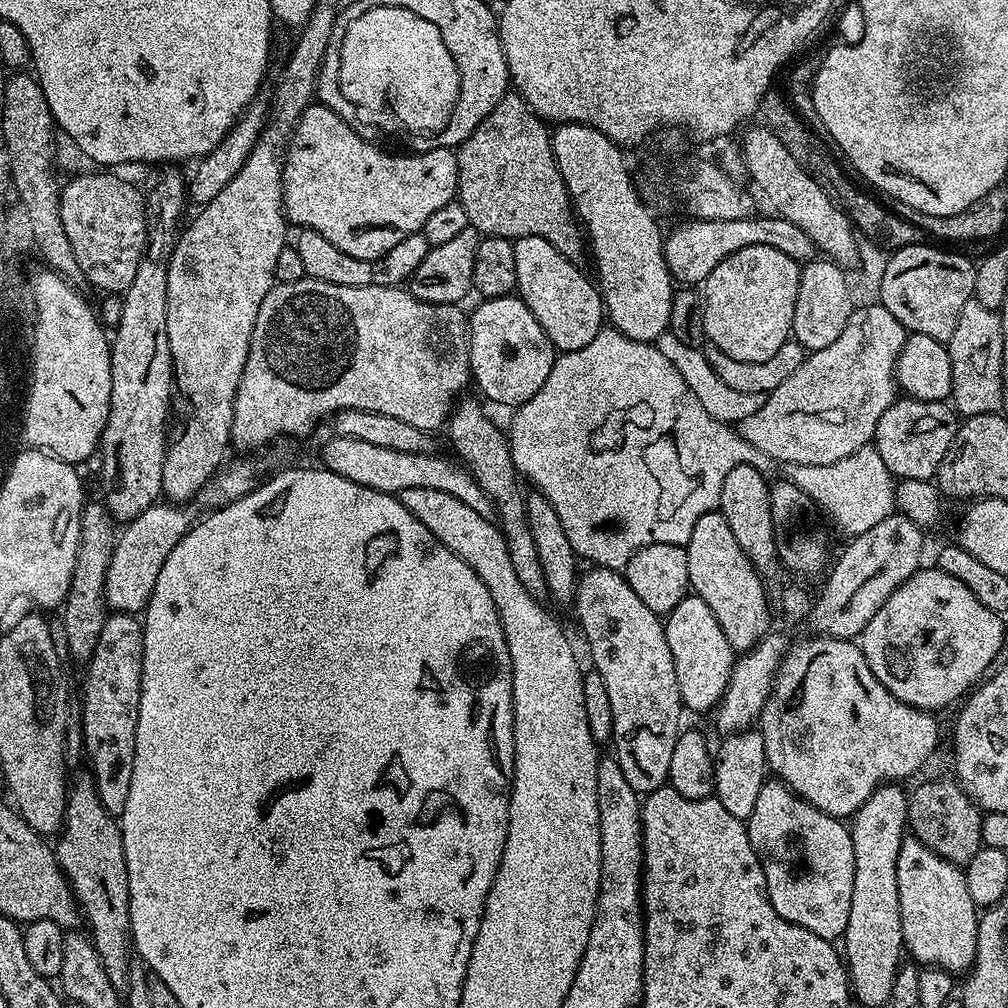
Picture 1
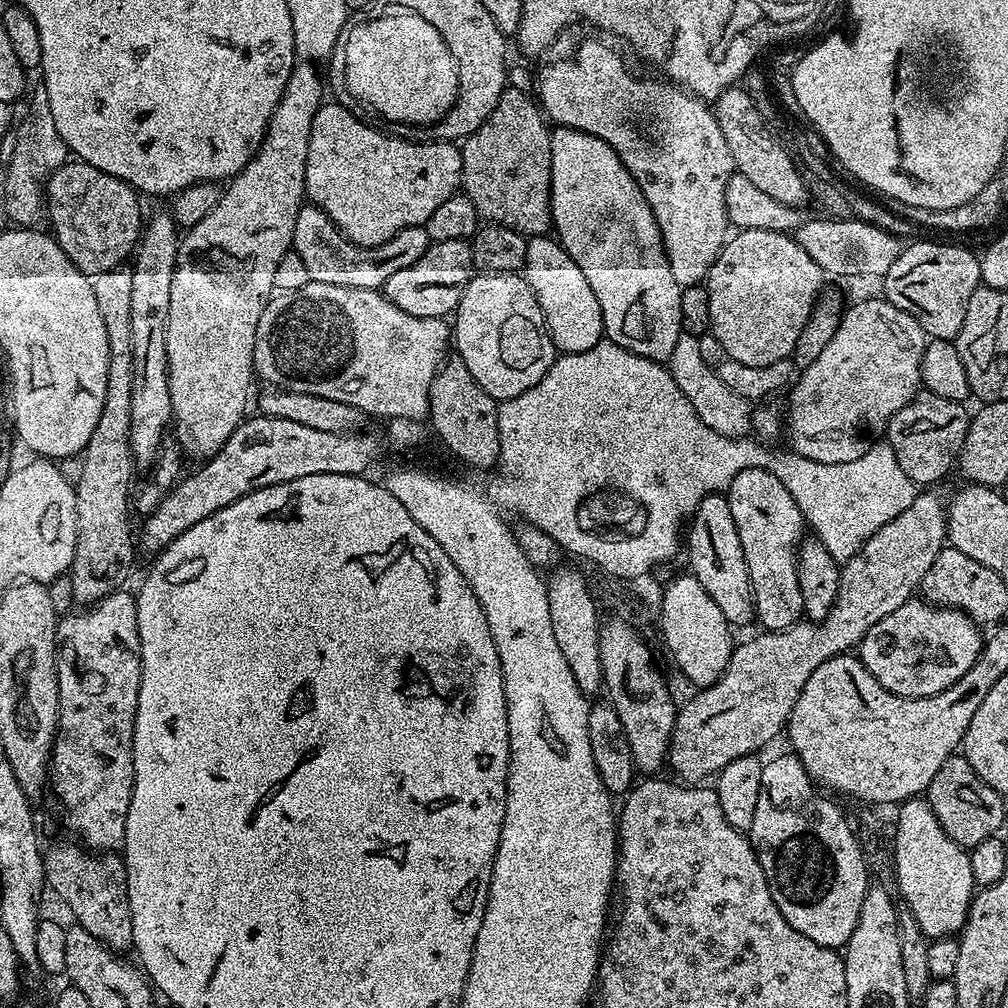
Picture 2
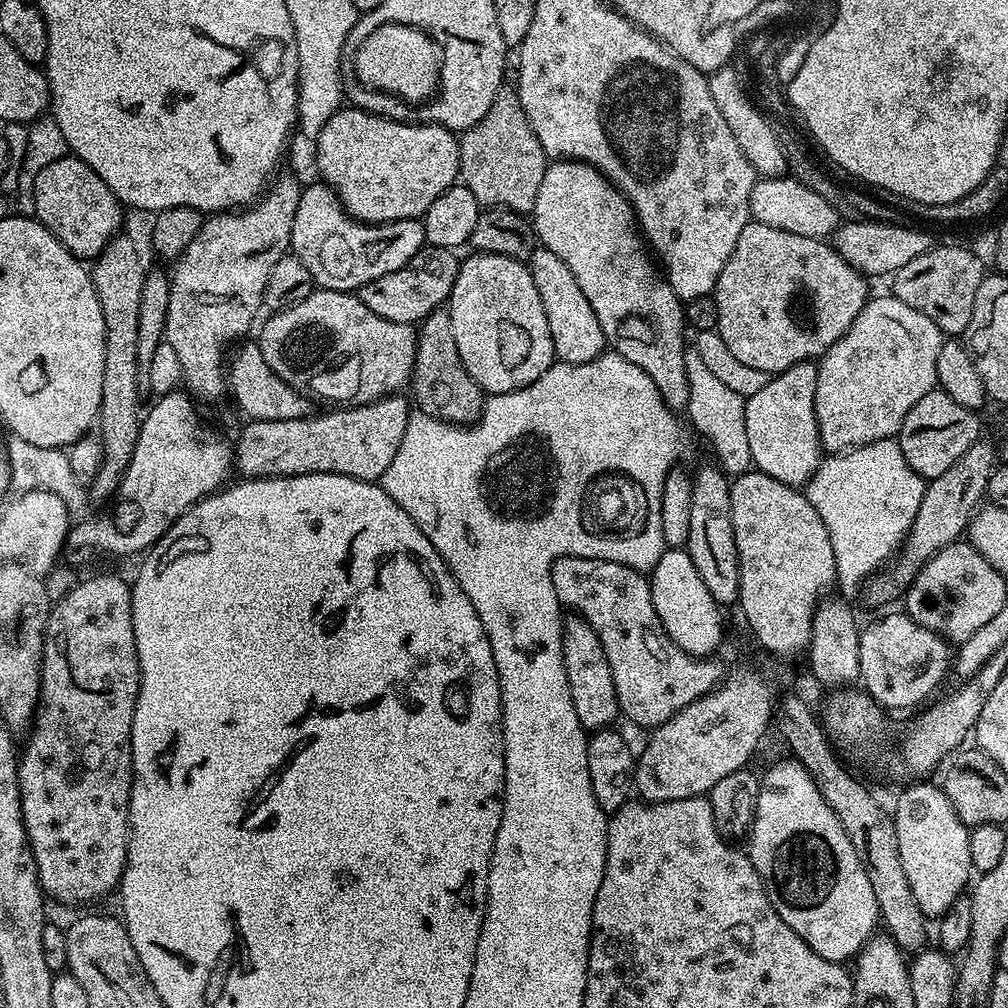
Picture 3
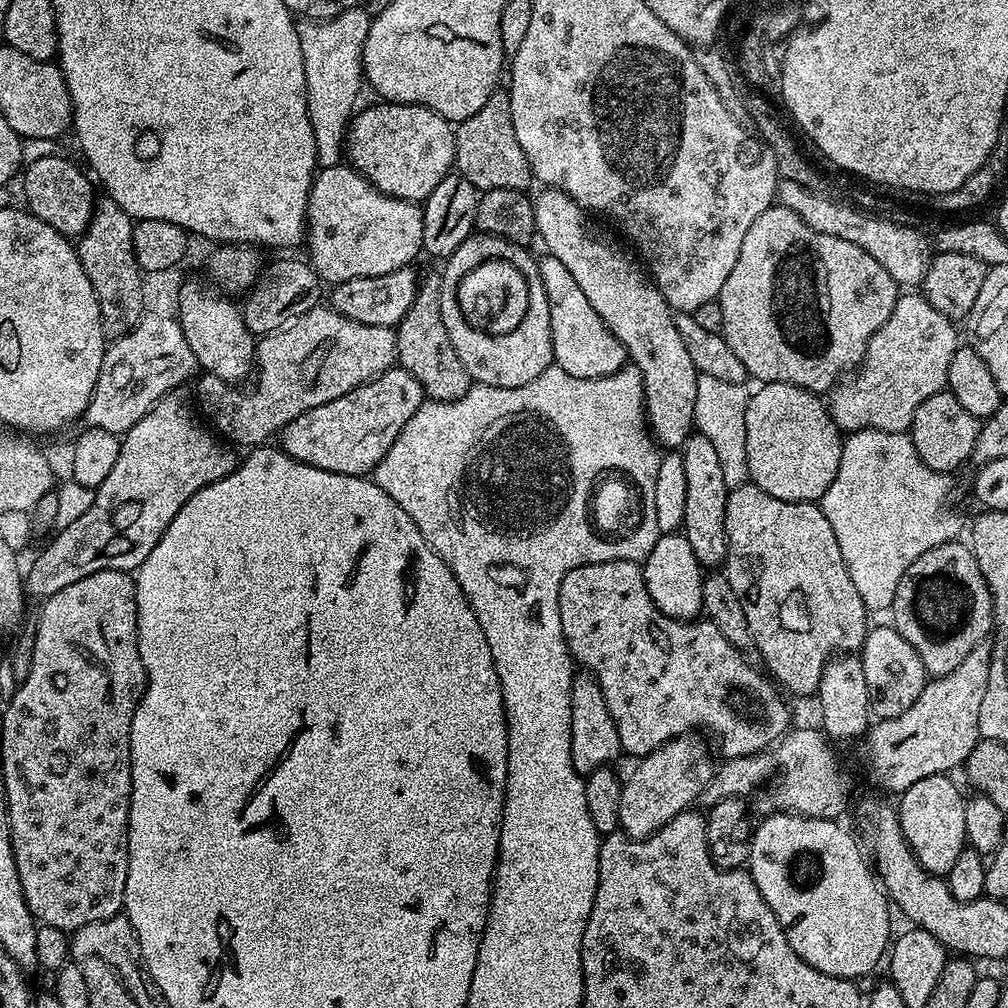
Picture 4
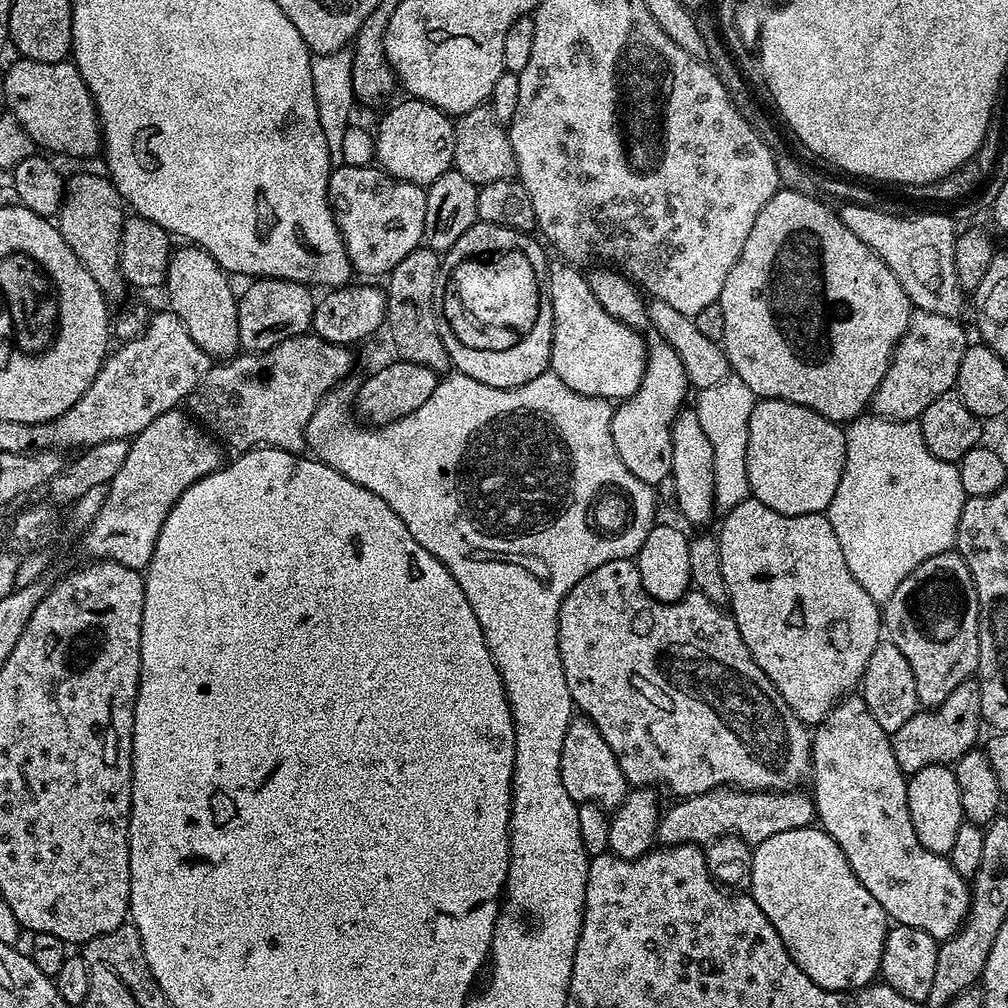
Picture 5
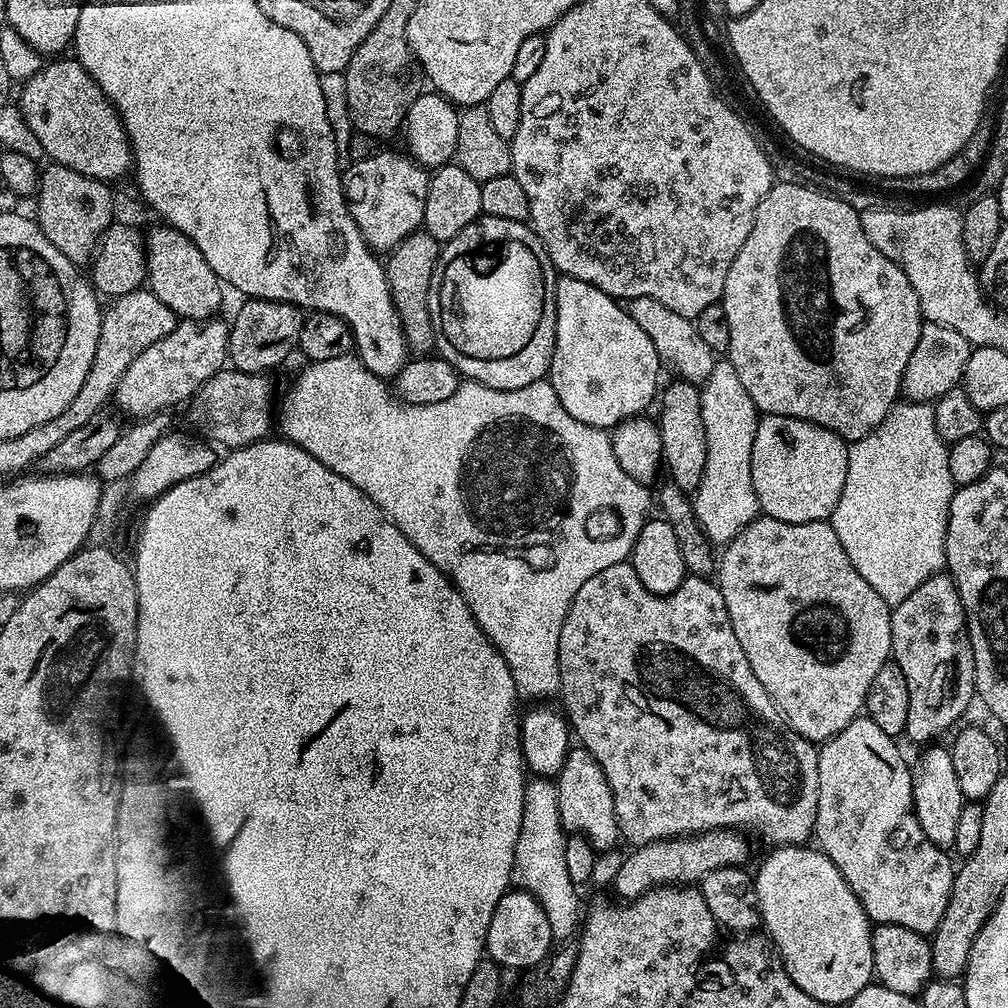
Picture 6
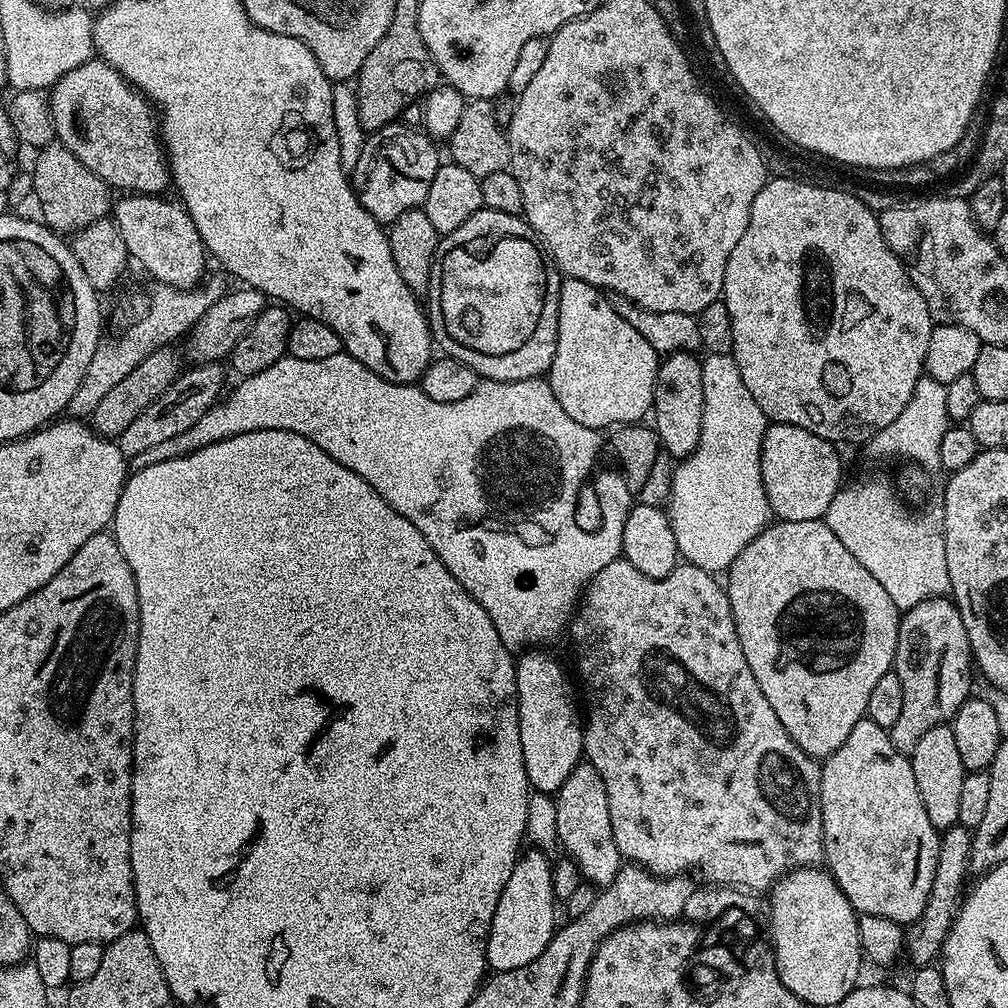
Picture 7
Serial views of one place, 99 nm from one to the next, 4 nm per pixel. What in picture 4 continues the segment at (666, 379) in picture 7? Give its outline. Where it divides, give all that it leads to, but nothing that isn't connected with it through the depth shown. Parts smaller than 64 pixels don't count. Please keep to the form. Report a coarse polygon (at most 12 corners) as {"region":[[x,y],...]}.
{"region":[[705,436],[684,455],[684,528],[701,569],[728,559],[729,488]]}

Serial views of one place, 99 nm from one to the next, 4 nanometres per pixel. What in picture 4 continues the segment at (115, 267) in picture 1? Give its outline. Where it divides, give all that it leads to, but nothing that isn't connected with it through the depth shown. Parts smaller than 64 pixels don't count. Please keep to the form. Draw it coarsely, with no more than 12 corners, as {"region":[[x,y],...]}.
{"region":[[64,156],[22,172],[27,211],[65,236],[92,221],[89,173]]}

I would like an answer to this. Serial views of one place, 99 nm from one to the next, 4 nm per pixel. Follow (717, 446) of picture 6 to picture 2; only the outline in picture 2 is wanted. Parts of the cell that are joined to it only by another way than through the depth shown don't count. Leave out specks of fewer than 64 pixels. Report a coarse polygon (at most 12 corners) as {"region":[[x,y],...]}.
{"region":[[682,334],[666,367],[698,418],[745,435],[754,411]]}

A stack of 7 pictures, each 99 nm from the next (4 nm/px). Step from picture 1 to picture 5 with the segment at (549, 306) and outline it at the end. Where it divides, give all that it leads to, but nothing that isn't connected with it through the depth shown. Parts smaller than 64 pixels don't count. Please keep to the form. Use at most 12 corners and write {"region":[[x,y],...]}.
{"region":[[579,267],[548,269],[550,371],[583,396],[633,396],[646,340]]}

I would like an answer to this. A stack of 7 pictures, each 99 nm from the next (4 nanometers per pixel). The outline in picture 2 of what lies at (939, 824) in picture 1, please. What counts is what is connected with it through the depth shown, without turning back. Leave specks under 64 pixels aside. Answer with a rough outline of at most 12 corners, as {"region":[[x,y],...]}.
{"region":[[962,754],[942,762],[926,799],[965,850],[997,835],[1005,797]]}

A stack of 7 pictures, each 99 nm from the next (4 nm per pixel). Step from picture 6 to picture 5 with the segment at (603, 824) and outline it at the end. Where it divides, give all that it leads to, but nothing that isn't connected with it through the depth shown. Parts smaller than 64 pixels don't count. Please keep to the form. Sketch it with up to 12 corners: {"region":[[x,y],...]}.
{"region":[[574,718],[560,773],[577,805],[615,810],[628,779],[598,726]]}

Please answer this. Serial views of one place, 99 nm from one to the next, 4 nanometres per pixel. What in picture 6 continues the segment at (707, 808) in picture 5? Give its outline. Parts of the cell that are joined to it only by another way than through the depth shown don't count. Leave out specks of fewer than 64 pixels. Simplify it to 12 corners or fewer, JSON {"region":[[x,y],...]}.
{"region":[[709,828],[637,844],[614,881],[627,902],[743,865],[745,833]]}

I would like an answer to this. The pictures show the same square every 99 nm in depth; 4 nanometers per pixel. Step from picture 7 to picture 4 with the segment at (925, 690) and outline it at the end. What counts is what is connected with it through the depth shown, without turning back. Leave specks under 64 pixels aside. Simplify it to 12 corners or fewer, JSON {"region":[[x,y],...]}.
{"region":[[967,543],[926,550],[890,609],[929,677],[994,628]]}

